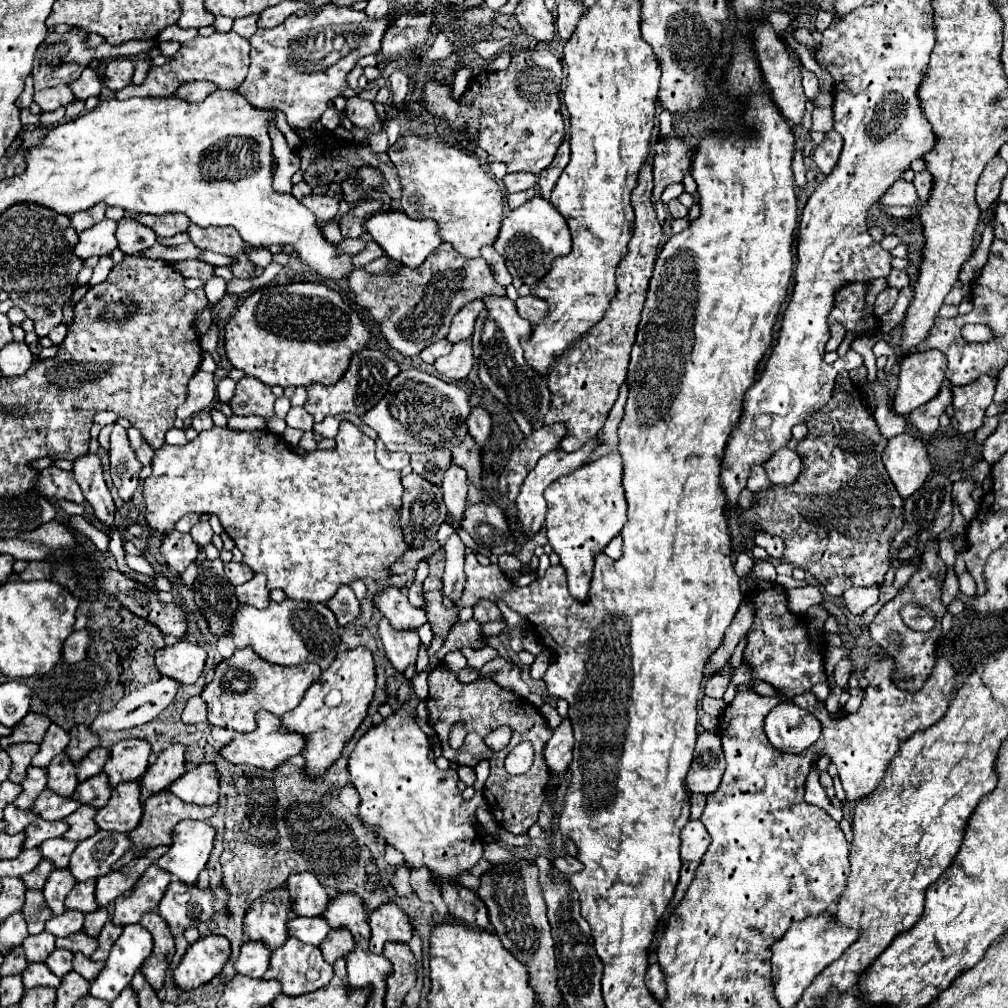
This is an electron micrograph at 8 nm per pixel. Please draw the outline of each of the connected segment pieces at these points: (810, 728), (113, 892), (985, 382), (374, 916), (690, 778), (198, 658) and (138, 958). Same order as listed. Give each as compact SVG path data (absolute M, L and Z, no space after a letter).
M790 700L780 702L768 714L764 732L774 748L782 752L804 752L821 733L821 724L804 709L790 709Z
M158 846L148 850L144 856L136 858L132 864L128 864L124 870L116 870L110 872L106 876L100 876L100 880L96 880L96 902L100 906L108 906L110 902L114 902L120 894L128 892L136 880L142 876L142 872L150 866L156 864L156 860L166 852L168 848Z
M980 376L976 382L968 386L952 388L954 418L950 424L954 426L954 430L958 430L960 434L968 434L982 426L984 410L992 404L994 388L996 388L996 380L990 376Z
M384 904L370 914L370 948L376 954L382 954L386 942L404 942L408 944L412 938L412 924L408 916L396 904Z
M704 730L698 736L694 762L686 776L686 786L690 792L710 794L716 792L724 774L724 752L720 744L720 734Z
M178 640L174 646L164 646L156 652L156 668L162 676L174 678L180 684L194 684L204 668L204 648Z
M140 924L124 926L120 938L110 950L106 966L90 986L90 996L106 1000L108 1004L130 986L130 980L140 970L148 954L152 952L152 936Z

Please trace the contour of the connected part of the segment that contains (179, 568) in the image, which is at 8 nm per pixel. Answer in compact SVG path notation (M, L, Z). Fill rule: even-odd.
M172 530L170 534L166 534L166 538L160 544L160 554L166 560L166 566L176 570L176 572L184 572L188 568L188 564L192 564L198 556L198 544L192 540L190 534Z

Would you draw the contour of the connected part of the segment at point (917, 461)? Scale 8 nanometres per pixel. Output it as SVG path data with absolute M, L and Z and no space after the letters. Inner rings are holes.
M908 434L894 436L888 442L882 460L890 480L894 482L902 498L908 498L916 490L920 490L928 474L932 472L930 458L924 444Z

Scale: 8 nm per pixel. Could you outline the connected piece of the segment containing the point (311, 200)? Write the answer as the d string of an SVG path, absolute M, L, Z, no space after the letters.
M308 194L308 196L302 198L302 204L310 212L314 212L314 216L318 220L324 220L324 222L328 222L328 220L332 220L336 216L338 202L340 200L336 196L324 196L324 194Z

